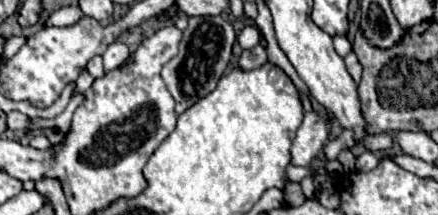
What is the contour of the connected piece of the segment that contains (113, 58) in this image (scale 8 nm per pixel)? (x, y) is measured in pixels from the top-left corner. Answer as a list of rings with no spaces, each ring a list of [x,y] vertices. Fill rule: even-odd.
[[[113,42],[113,44],[103,52],[103,66],[105,66],[105,72],[115,70],[127,56],[129,56],[127,46],[125,46],[123,42]]]

